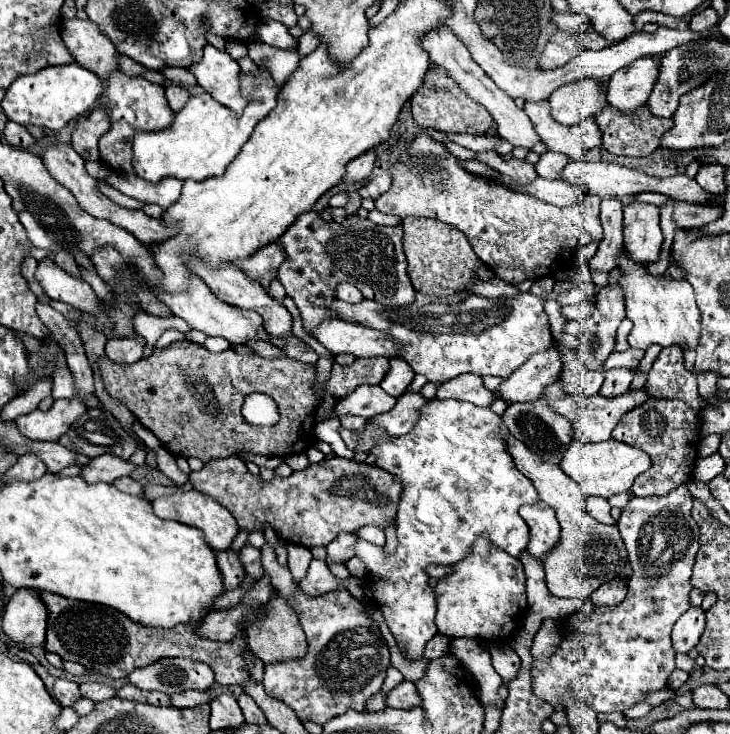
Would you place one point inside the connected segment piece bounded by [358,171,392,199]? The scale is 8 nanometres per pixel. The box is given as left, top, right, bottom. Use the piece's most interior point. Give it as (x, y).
(375, 187)

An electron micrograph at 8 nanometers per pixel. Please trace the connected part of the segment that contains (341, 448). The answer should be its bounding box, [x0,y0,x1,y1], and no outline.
[314,417,354,459]

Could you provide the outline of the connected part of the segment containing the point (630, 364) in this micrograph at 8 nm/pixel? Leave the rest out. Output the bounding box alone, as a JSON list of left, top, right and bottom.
[604,349,644,371]

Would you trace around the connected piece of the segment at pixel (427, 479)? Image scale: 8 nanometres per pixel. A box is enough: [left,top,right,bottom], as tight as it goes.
[356,399,538,659]

